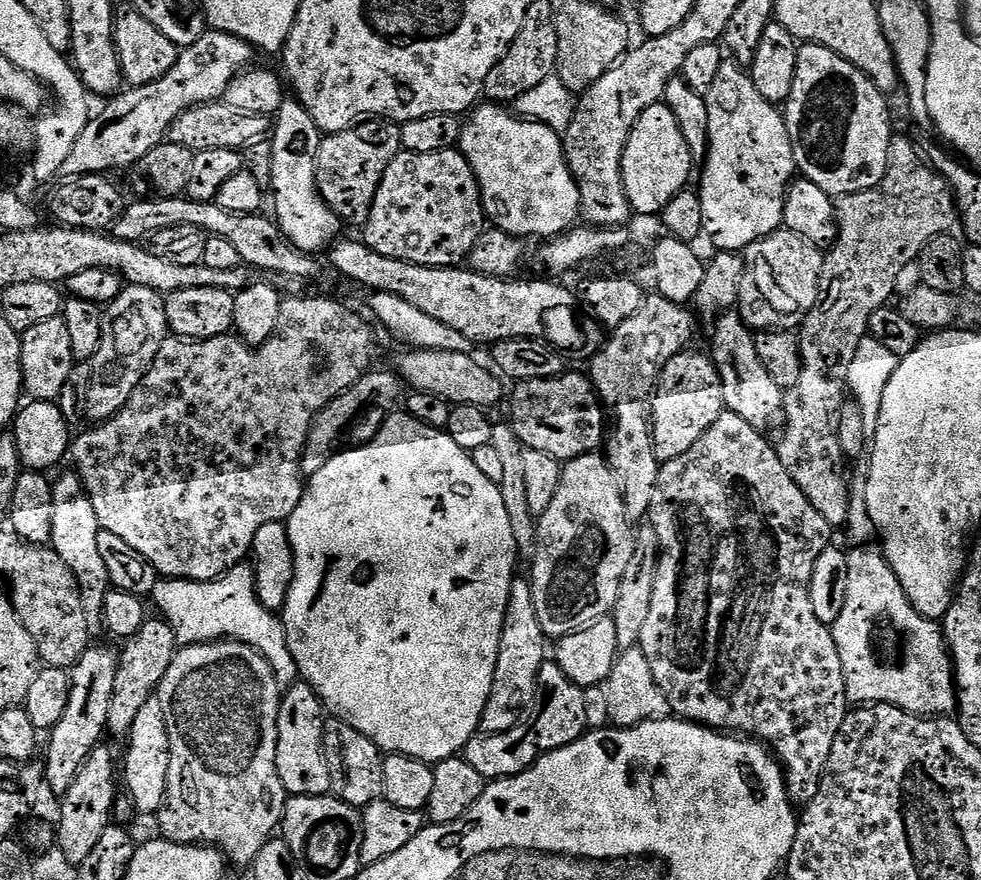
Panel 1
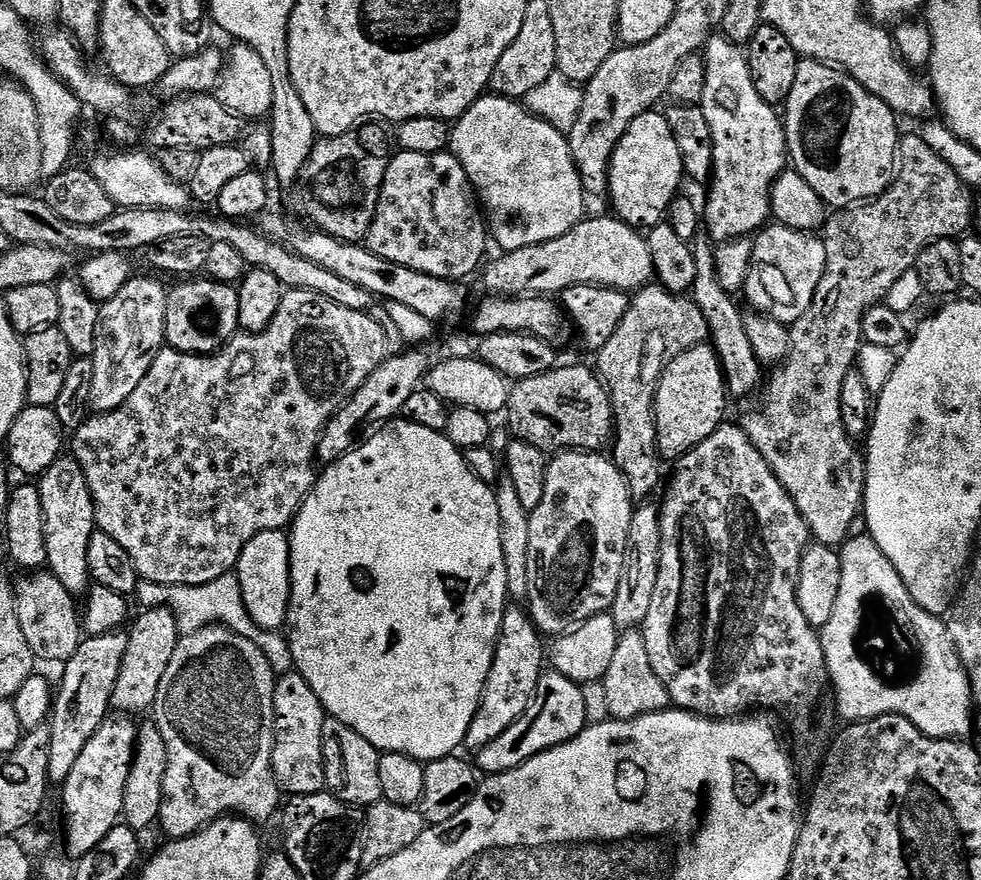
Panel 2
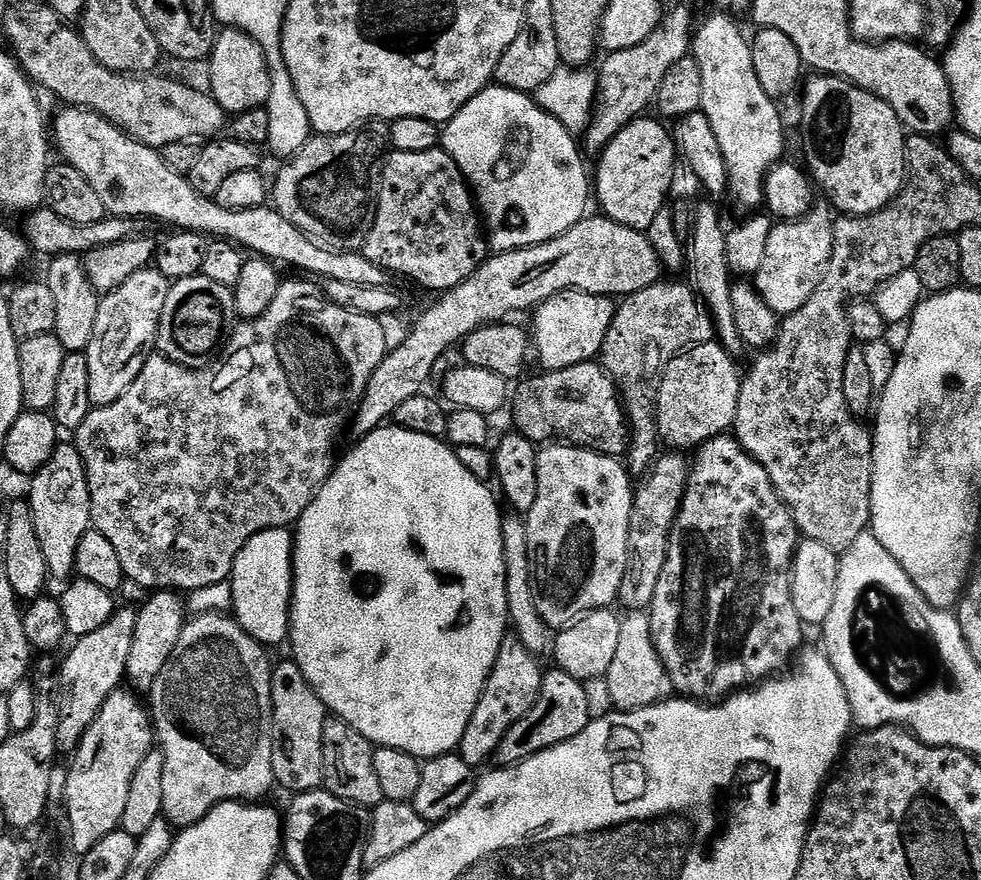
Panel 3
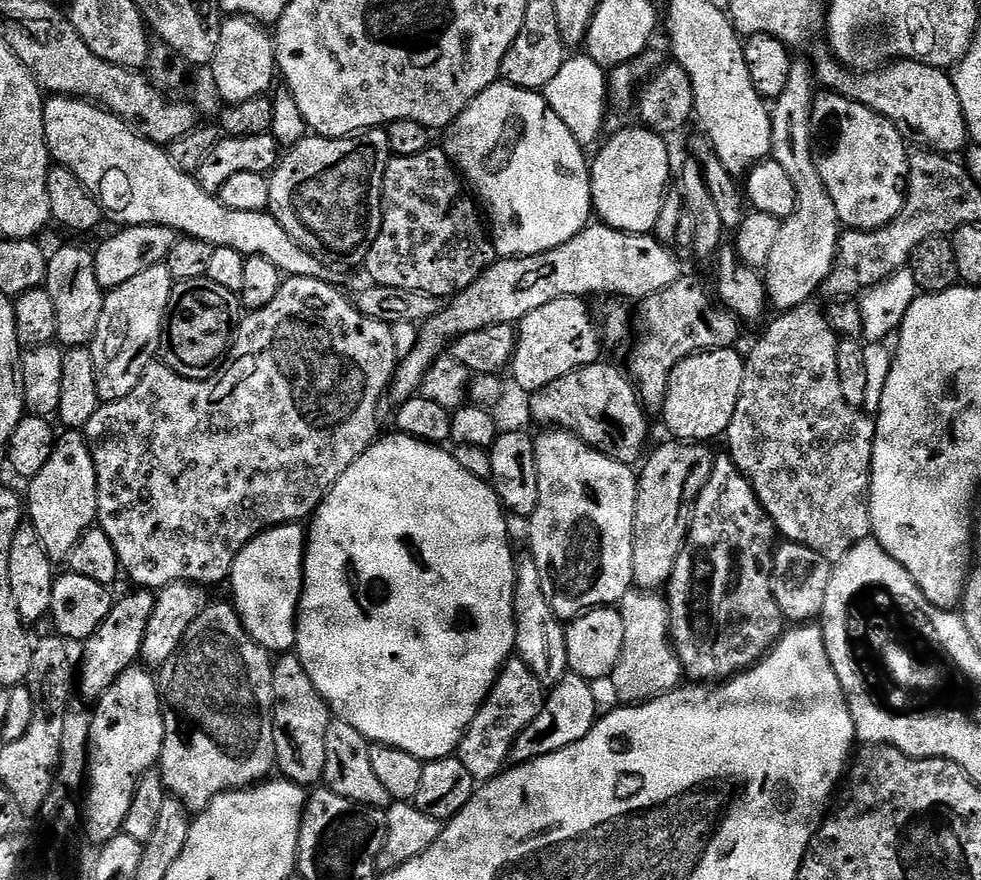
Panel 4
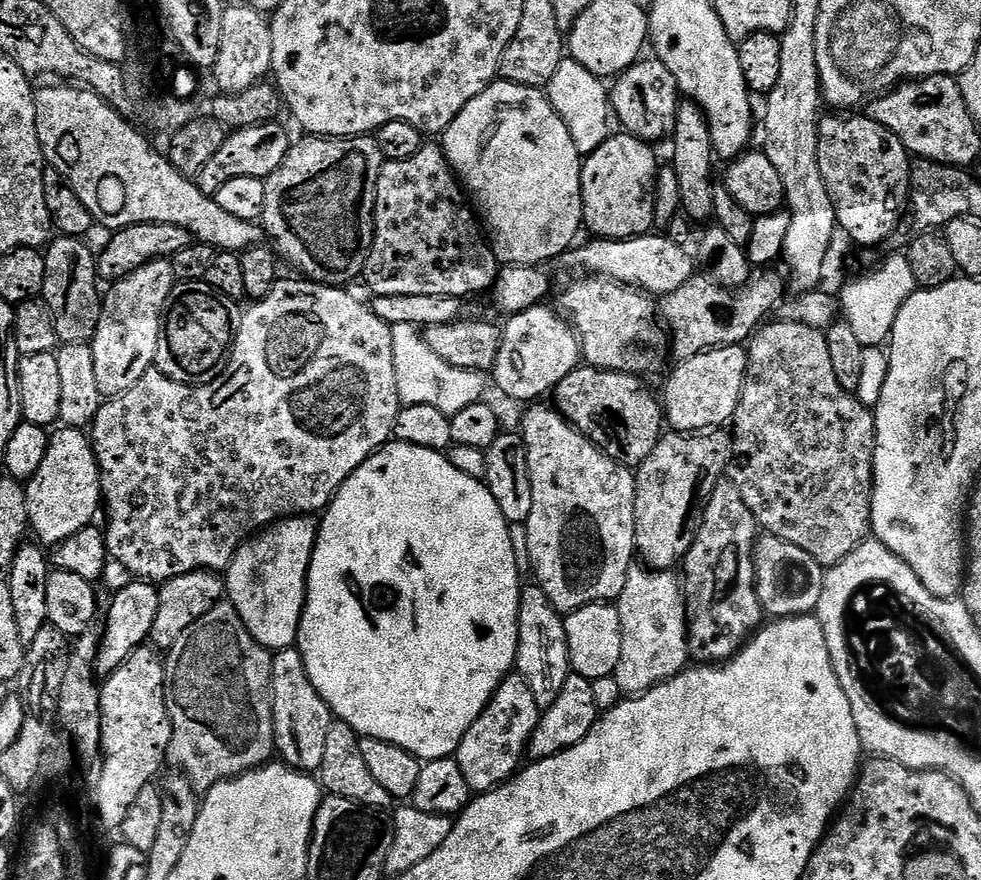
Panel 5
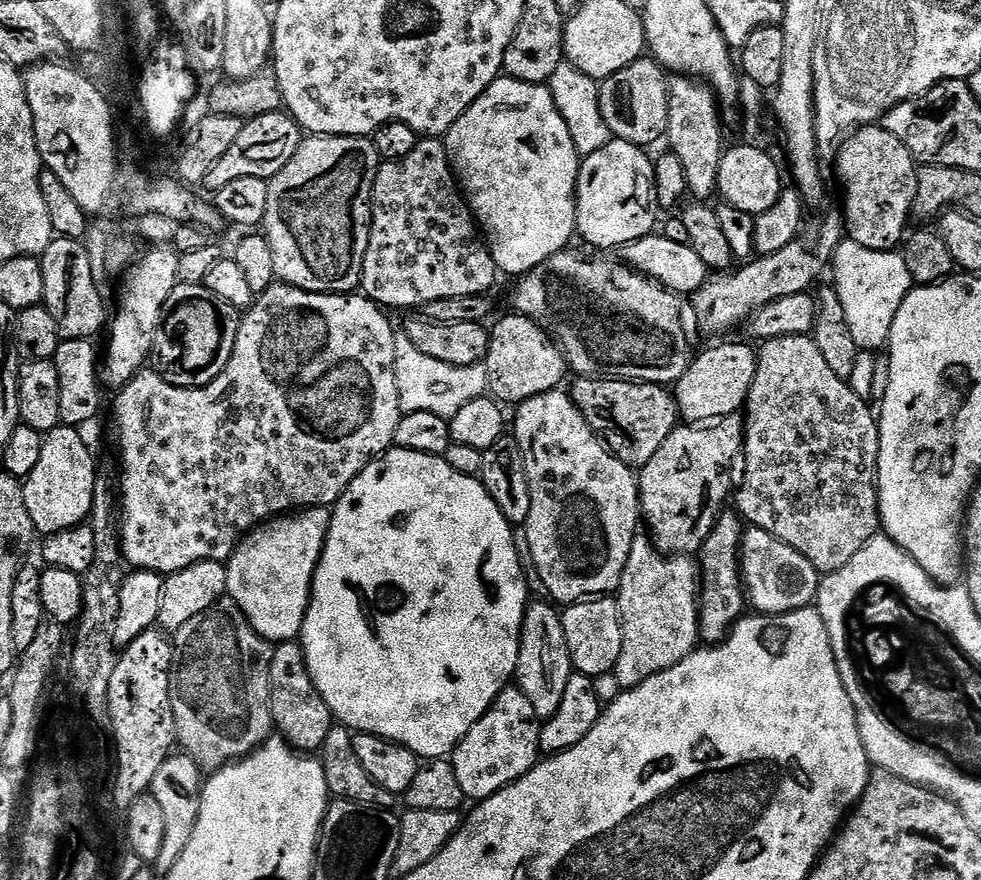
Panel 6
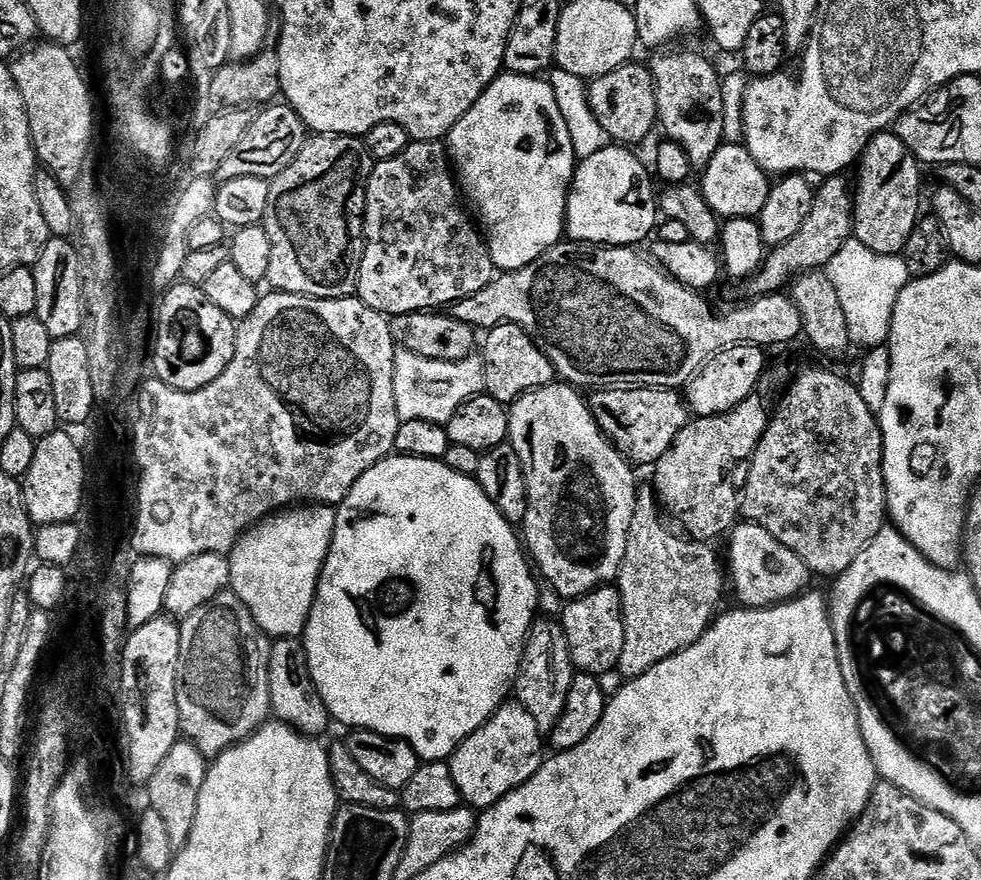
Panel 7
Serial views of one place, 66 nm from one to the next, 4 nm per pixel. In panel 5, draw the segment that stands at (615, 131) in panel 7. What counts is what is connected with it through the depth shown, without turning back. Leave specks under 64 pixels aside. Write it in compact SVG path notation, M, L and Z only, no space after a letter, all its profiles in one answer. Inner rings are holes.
M641 58L615 77L610 88L610 103L619 127L621 124L627 135L645 142L667 141L676 129L682 93L674 74L666 70L663 62L655 58Z

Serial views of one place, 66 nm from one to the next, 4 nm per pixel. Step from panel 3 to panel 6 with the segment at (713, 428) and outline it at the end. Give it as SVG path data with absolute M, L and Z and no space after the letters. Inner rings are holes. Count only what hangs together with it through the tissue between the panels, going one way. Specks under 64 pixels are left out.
M716 342L713 348L708 348L705 350L704 353L697 355L691 366L688 367L686 370L686 374L682 374L682 378L677 380L674 385L674 395L676 398L676 408L680 411L680 420L687 422L689 425L692 426L703 426L709 422L715 422L717 420L722 419L724 416L734 416L737 415L747 405L748 402L748 395L750 394L750 386L754 382L754 374L756 373L756 353L757 349L753 347L751 343L748 344L720 344L724 342Z

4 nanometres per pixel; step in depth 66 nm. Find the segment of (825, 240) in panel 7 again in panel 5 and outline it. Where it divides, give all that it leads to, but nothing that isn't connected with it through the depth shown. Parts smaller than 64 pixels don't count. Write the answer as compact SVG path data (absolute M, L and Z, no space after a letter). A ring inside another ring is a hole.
M776 266L761 267L746 287L735 290L722 287L707 274L694 274L686 286L678 286L678 290L662 297L658 304L658 316L670 333L671 355L681 361L715 348L747 345L755 336L756 329L786 300L784 291L789 291L790 280L778 269Z

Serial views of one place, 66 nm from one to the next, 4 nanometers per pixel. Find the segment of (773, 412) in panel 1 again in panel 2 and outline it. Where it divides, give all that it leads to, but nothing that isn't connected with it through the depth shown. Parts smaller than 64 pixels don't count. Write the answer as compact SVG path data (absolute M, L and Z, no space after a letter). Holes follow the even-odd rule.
M707 239L695 241L692 249L694 262L698 266L698 278L694 278L694 286L690 293L691 299L696 301L698 310L708 323L708 340L718 354L720 365L724 371L724 380L728 383L728 391L733 397L748 396L760 384L762 365L750 346L750 338L746 335L744 312L735 304L733 293L724 289L718 278L716 269L716 248Z

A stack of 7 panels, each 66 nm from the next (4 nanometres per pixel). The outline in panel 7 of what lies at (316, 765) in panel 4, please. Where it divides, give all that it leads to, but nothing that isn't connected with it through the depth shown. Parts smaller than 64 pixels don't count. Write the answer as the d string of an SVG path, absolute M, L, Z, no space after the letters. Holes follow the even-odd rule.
M280 638L273 643L268 677L270 678L272 716L279 723L299 732L301 736L323 737L323 732L327 730L328 724L330 725L330 717L326 710L326 702L322 702L322 694L318 694L314 686L303 639Z

